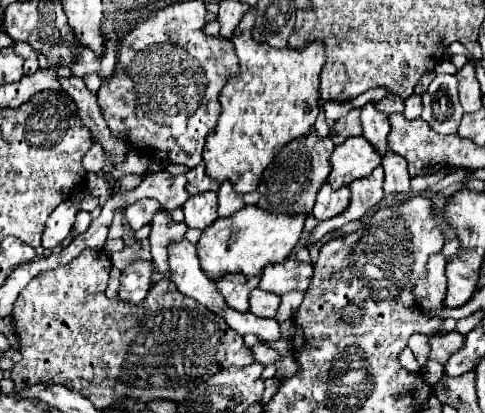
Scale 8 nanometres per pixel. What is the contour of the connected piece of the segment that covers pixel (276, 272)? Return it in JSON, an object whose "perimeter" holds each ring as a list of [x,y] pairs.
{"perimeter":[[[287,258],[283,264],[271,264],[267,272],[261,276],[261,290],[273,292],[273,294],[287,294],[293,290],[305,292],[313,278],[313,266],[305,262],[297,262],[293,258]]]}

